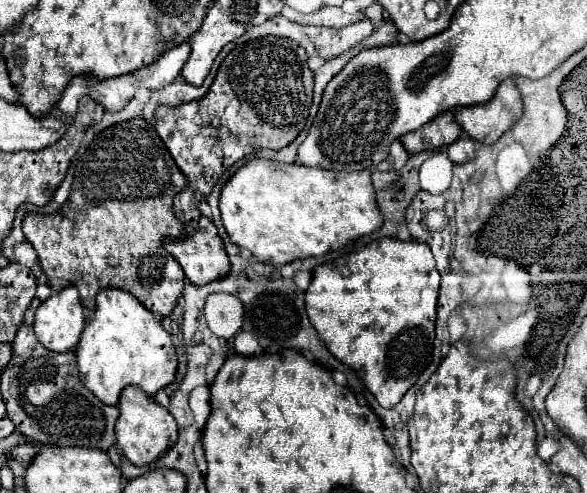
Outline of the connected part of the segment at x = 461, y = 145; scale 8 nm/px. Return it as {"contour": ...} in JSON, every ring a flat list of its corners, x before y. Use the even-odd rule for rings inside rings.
{"contour":[[460,137,456,143,448,145,448,157,454,161,454,163,466,163,474,157,474,151,476,151,476,143,468,137]]}

